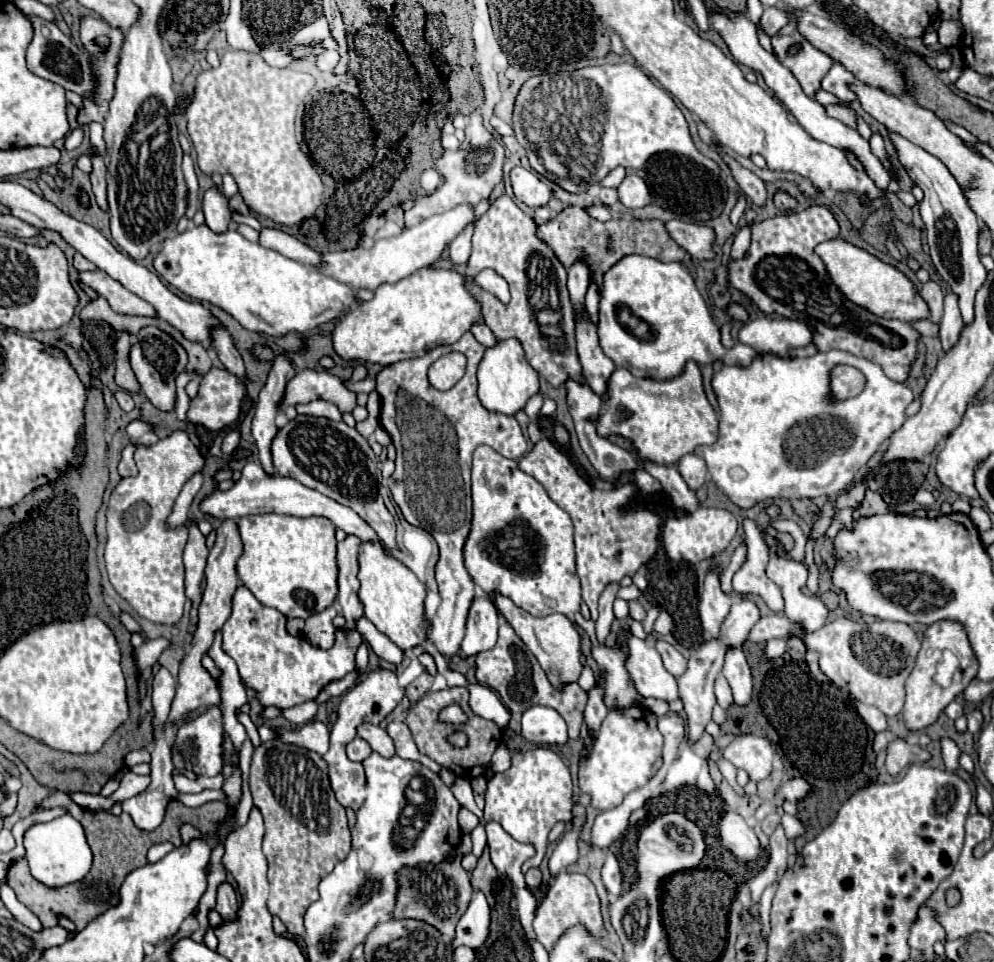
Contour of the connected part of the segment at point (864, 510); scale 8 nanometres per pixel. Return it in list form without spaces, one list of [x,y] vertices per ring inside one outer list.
[[[865,489],[865,497],[863,497],[861,505],[855,509],[853,517],[865,517],[865,515],[875,515],[875,513],[885,513],[885,511],[891,511],[891,509],[885,505],[885,501],[879,497],[879,493]]]

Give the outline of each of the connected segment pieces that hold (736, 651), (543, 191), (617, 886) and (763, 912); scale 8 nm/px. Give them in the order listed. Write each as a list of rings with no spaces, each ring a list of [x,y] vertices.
[[[727,647],[725,649],[725,663],[721,673],[727,677],[731,689],[733,689],[733,697],[737,705],[747,705],[747,701],[751,699],[751,671],[749,665],[745,661],[743,649],[739,647]]]
[[[523,167],[511,169],[511,185],[513,185],[515,197],[529,207],[545,205],[551,199],[551,189],[539,179],[539,175]]]
[[[607,851],[605,857],[605,865],[603,865],[603,885],[607,887],[607,891],[617,897],[623,891],[623,879],[621,879],[621,871],[619,871],[619,863],[613,857],[611,851]]]
[[[777,881],[773,883],[770,887],[765,889],[763,892],[760,905],[759,905],[759,919],[762,927],[761,937],[767,939],[767,935],[770,934],[770,911],[772,906],[772,900],[777,890]]]

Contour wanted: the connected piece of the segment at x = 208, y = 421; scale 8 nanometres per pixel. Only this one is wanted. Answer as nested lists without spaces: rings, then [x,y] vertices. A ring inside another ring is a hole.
[[[213,367],[209,373],[203,375],[201,385],[199,385],[201,393],[189,401],[189,411],[187,411],[187,421],[193,425],[201,425],[205,429],[211,431],[221,431],[227,429],[231,425],[235,425],[237,417],[239,417],[239,409],[241,409],[241,401],[245,397],[245,381],[233,373],[229,373],[227,369],[217,369]]]

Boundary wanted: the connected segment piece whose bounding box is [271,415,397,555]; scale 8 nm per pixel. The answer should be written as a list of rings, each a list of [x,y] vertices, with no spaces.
[[[297,415],[293,421],[287,421],[283,427],[279,427],[271,443],[271,453],[273,467],[279,475],[297,479],[299,483],[317,489],[337,503],[351,507],[379,535],[385,547],[397,555],[395,521],[383,505],[383,497],[379,495],[379,459],[369,447],[367,439],[363,439],[353,427],[327,417]]]

